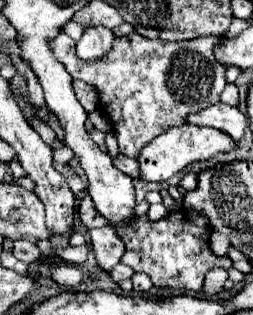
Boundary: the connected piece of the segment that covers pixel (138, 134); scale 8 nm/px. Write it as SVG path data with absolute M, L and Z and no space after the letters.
M61 32L51 42L51 50L73 80L83 80L97 90L101 112L111 120L121 154L135 158L147 142L167 128L181 126L191 112L219 102L219 94L225 88L225 68L213 56L213 48L219 40L217 36L205 36L185 42L163 42L133 32L115 38L113 50L105 58L83 64L83 60L75 56L73 40Z

